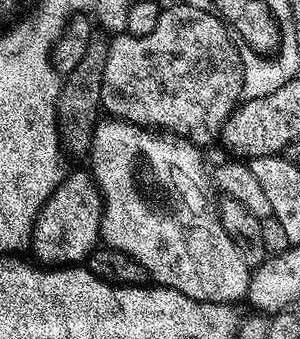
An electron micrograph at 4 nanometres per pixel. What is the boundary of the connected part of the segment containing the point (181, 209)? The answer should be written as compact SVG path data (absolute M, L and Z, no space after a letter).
M101 120L96 124L90 151L90 169L100 195L104 198L104 215L100 221L103 245L112 246L118 252L126 252L142 268L157 286L169 286L199 302L226 302L236 304L248 293L250 268L246 260L234 248L226 228L222 228L216 215L214 198L208 195L210 178L204 174L201 151L191 142L175 136L159 136L157 133L129 122Z

